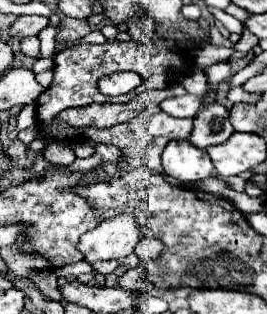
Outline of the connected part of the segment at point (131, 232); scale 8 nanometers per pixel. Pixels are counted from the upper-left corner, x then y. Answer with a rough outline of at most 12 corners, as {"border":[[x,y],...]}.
{"border":[[117,215],[81,235],[89,263],[123,259],[141,241],[133,215]]}

